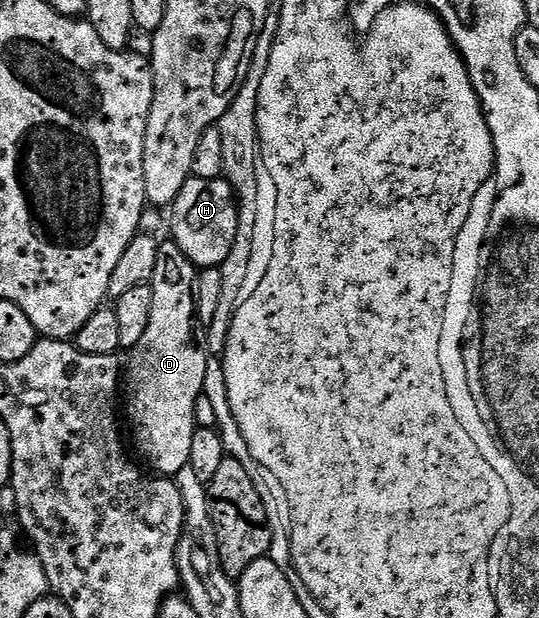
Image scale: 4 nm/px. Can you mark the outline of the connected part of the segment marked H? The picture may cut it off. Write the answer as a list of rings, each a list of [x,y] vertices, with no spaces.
[[[191,176],[184,182],[180,194],[175,198],[170,212],[170,228],[174,231],[173,243],[180,246],[182,253],[199,269],[217,268],[228,258],[233,244],[237,240],[240,231],[238,225],[238,204],[233,186],[226,179],[205,180]]]

